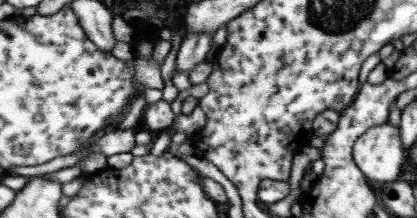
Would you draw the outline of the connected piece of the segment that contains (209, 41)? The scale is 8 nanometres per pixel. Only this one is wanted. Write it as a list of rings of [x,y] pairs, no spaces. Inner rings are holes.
[[[193,33],[187,36],[178,53],[176,72],[187,72],[190,76],[197,66],[205,63],[213,48],[215,33]]]

